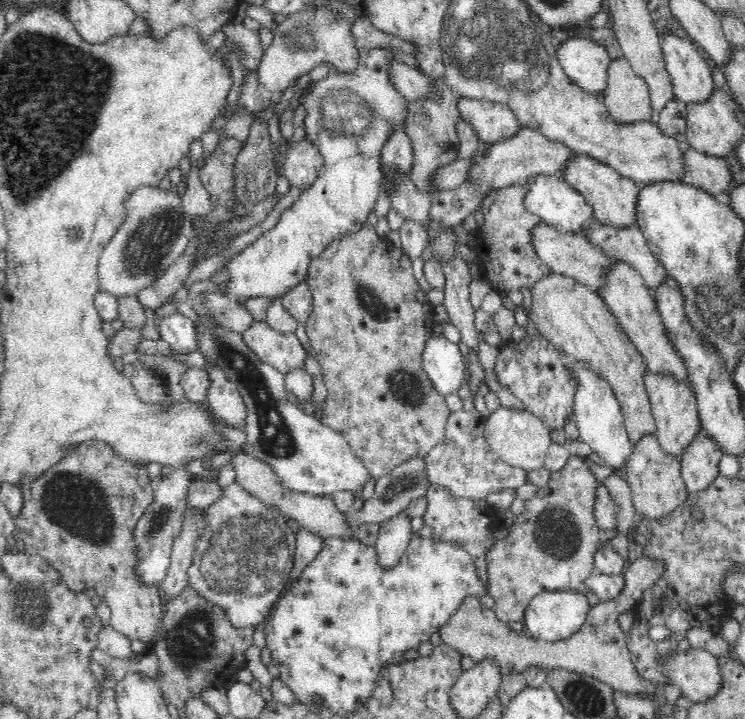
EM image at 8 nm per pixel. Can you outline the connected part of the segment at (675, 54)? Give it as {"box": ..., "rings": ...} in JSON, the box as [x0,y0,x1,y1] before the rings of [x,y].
{"box":[661,30,714,103],"rings":[[[673,30],[661,38],[661,49],[674,94],[686,103],[707,100],[714,92],[710,68],[692,43],[692,40],[676,35]]]}

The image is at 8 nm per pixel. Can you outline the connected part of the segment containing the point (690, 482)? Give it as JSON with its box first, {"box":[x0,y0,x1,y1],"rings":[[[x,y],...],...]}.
{"box":[679,426,723,493],"rings":[[[701,426],[695,439],[679,456],[681,477],[690,493],[698,493],[708,488],[719,476],[718,462],[723,454],[720,445]]]}

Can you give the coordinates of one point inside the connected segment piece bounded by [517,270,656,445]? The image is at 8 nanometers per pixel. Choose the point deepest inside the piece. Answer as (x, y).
(576, 320)

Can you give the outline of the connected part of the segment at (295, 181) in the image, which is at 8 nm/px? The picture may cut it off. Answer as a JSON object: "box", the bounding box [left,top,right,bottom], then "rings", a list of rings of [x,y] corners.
{"box":[283,139,323,188],"rings":[[[307,139],[290,141],[283,162],[284,173],[291,186],[305,188],[315,184],[323,168],[323,158],[317,143]]]}

